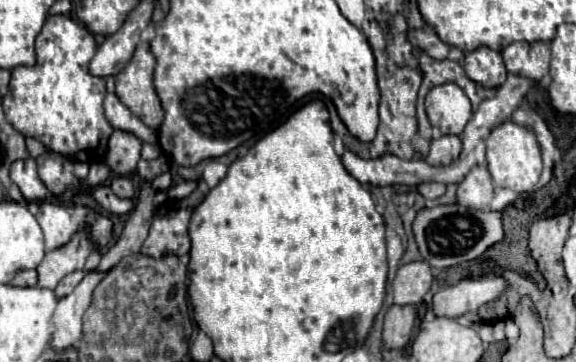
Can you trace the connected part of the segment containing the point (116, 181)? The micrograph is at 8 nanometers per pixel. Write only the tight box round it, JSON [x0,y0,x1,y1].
[111,176,135,198]

